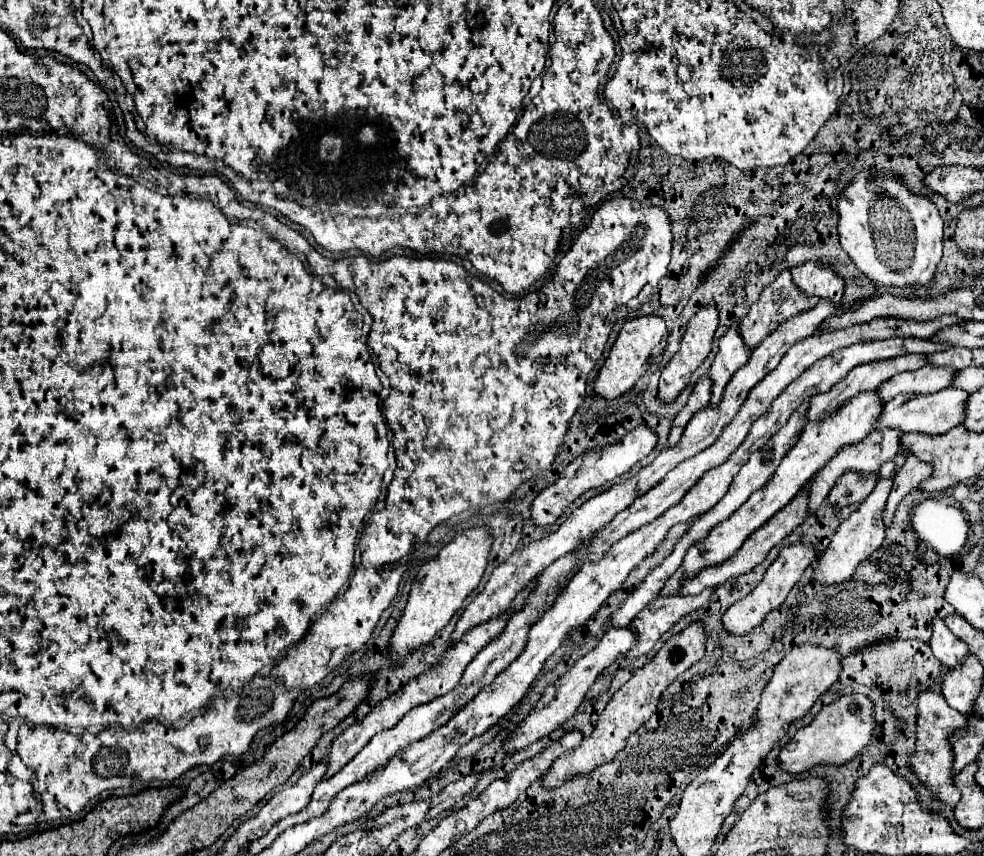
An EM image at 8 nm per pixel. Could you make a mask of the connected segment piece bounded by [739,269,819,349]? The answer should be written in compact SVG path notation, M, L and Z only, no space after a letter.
M789 269L781 271L777 275L777 279L767 285L761 293L761 297L757 299L757 303L753 303L749 315L741 321L739 325L739 333L743 337L743 343L749 347L749 349L755 349L767 335L771 335L781 323L785 323L787 319L791 319L793 315L799 315L799 313L805 313L809 309L813 309L815 305L819 303L817 297L807 297L807 295L801 295L801 291L797 291L793 279L791 279L791 273Z

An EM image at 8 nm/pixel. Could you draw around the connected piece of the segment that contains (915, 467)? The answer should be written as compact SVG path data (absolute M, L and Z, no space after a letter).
M913 457L905 459L903 467L899 469L899 473L893 479L893 487L891 487L891 493L889 493L887 503L885 503L885 510L883 512L885 527L891 525L895 509L901 503L901 499L905 495L909 495L911 491L915 491L931 475L931 471L933 471L933 467L921 463L919 459L913 459Z

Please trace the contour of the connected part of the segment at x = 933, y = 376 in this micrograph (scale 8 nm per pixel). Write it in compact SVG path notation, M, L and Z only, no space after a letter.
M925 365L925 367L911 371L911 373L897 373L895 377L887 379L885 383L881 383L877 387L877 395L885 403L885 401L897 397L899 393L907 393L907 395L937 393L937 391L949 387L953 371L955 369L949 369L949 367L929 367L929 365Z

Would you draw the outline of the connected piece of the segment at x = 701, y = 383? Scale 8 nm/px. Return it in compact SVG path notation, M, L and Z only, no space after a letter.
M703 377L697 381L697 385L693 387L693 393L687 401L687 405L677 413L673 425L671 425L671 433L669 433L669 441L667 441L667 447L673 447L673 443L679 443L683 431L685 431L685 425L689 423L689 419L703 407L709 405L709 395L711 395L711 383L709 383L709 377Z

